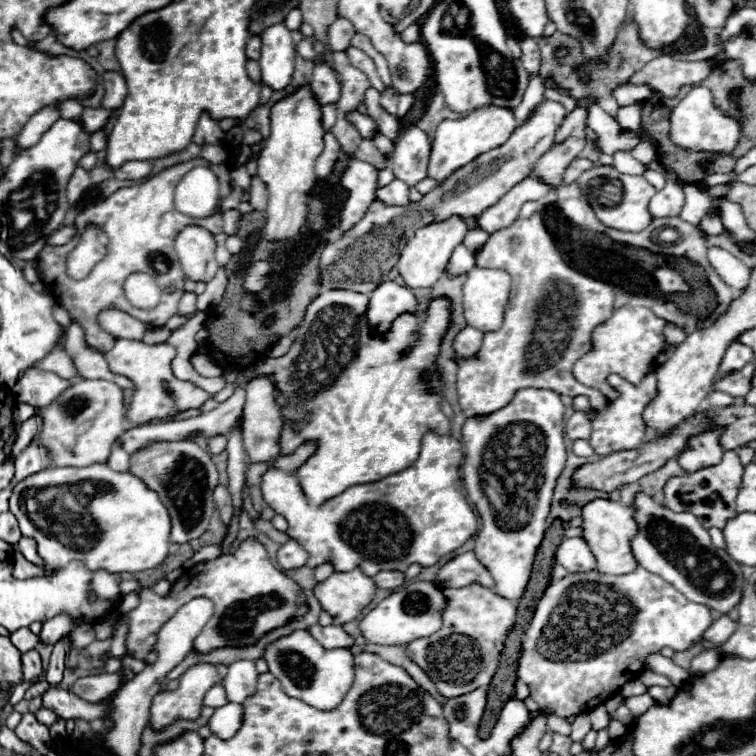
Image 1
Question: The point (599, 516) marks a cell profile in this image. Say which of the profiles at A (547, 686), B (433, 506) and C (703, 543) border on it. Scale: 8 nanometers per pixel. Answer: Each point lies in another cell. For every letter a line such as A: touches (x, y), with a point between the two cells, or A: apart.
A: touches (615, 574)
B: apart
C: touches (633, 536)

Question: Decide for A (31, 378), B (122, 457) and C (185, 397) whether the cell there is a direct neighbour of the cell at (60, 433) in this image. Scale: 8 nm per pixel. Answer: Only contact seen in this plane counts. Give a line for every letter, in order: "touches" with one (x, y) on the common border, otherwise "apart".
A: touches (55, 398)
B: touches (111, 452)
C: touches (125, 418)

